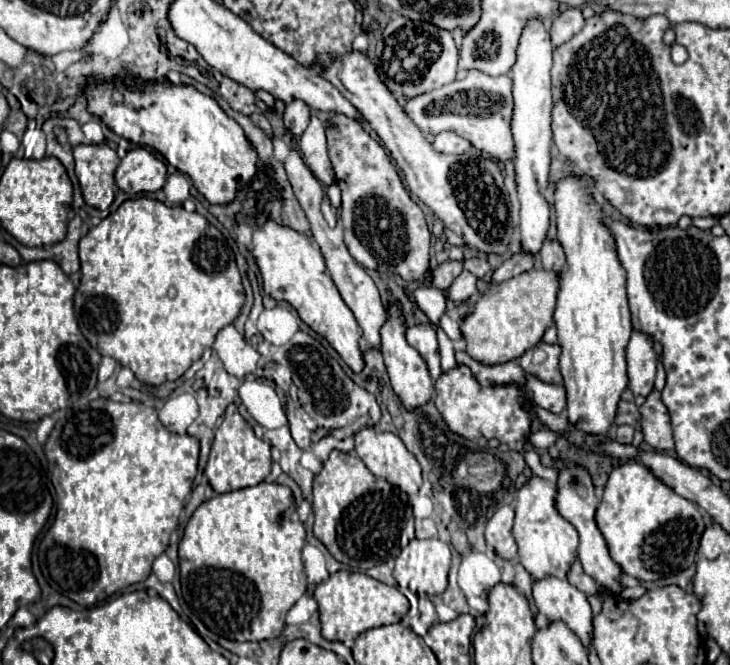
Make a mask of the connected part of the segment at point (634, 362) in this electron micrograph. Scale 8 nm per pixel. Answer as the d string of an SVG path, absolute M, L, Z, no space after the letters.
M638 331L632 333L630 343L626 347L626 361L628 361L628 387L634 395L648 395L654 389L656 377L656 353L652 349L652 341L648 335Z

